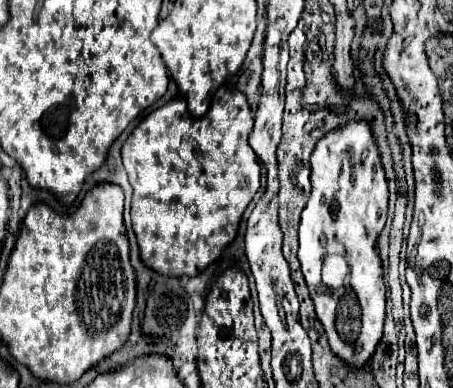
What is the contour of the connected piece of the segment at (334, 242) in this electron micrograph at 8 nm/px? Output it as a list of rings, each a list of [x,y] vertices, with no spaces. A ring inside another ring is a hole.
[[[348,122],[344,128],[334,130],[328,136],[324,136],[316,144],[310,162],[312,162],[312,194],[308,198],[308,204],[302,210],[298,258],[300,258],[302,272],[304,272],[308,290],[310,290],[310,298],[316,306],[318,320],[326,330],[332,352],[340,360],[344,360],[350,368],[364,370],[384,332],[386,288],[382,282],[382,264],[380,264],[376,242],[386,224],[388,182],[386,182],[384,168],[380,164],[380,152],[378,152],[378,146],[374,142],[368,122]],[[326,254],[340,254],[348,262],[350,272],[342,280],[342,284],[336,288],[324,286],[322,282],[322,266],[324,266]]]

